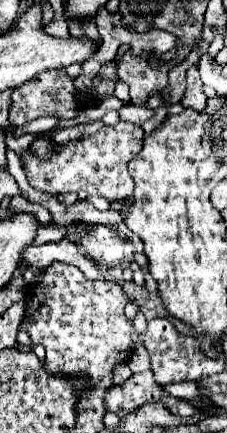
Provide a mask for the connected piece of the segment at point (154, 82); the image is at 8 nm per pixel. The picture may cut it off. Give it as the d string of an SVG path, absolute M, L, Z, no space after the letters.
M126 50L120 58L116 58L116 74L130 86L130 98L134 106L144 106L152 94L160 94L168 84L170 66L152 68L144 60L146 54L134 56L132 50Z

